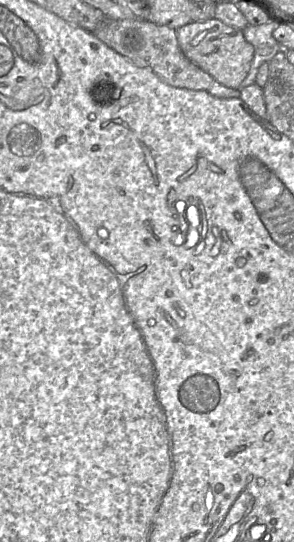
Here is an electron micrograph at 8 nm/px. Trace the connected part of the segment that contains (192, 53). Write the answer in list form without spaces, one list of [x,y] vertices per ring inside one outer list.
[[[215,18],[201,22],[192,21],[177,29],[177,40],[183,54],[216,81],[229,88],[243,88],[242,82],[250,70],[255,49],[246,41],[240,29]]]

